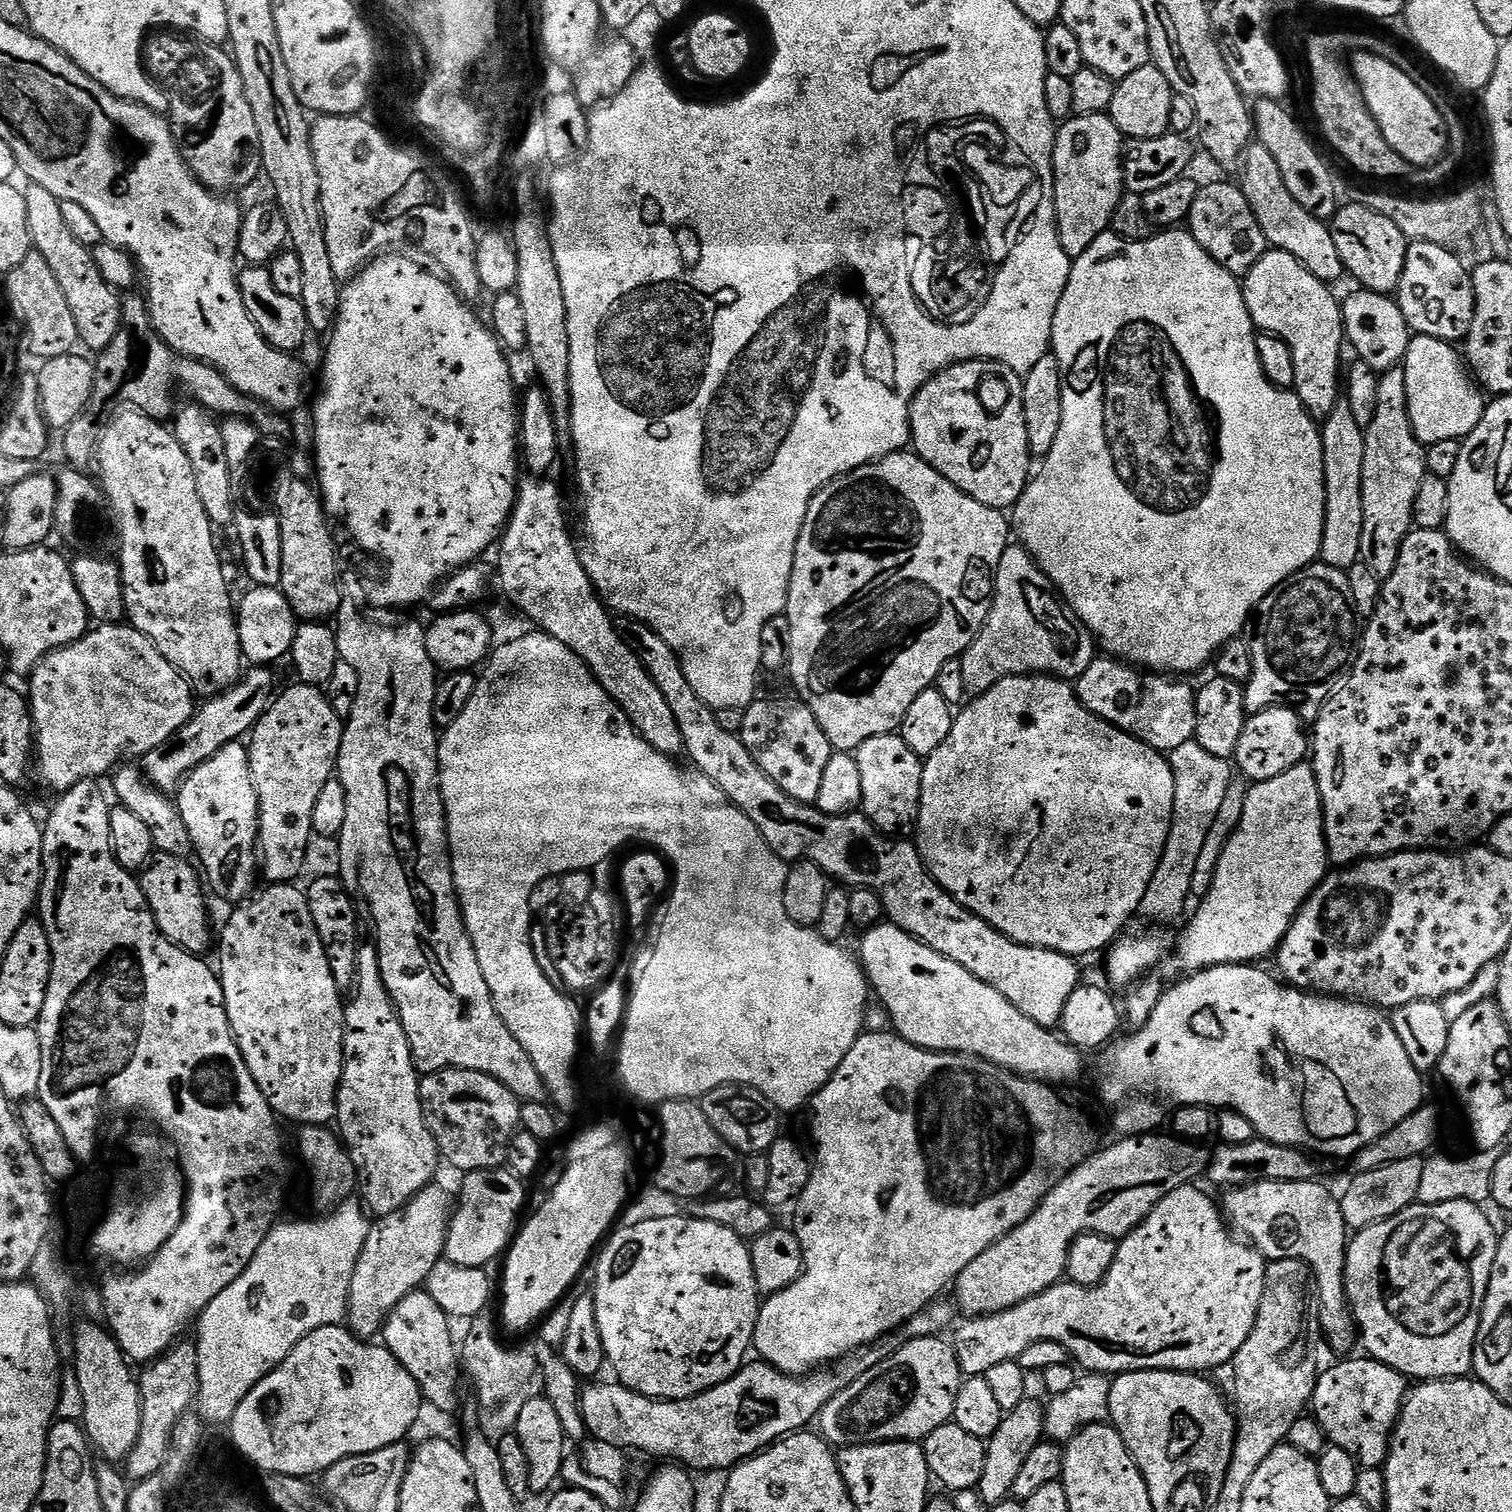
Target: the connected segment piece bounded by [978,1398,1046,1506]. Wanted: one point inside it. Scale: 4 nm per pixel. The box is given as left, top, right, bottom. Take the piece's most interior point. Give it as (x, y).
(1023, 1428)

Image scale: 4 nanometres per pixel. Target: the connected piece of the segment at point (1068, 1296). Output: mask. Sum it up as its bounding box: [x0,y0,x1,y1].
[950,1183,1266,1377]

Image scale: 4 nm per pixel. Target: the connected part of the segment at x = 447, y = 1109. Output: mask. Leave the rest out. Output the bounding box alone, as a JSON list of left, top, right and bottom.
[420,1068,522,1174]

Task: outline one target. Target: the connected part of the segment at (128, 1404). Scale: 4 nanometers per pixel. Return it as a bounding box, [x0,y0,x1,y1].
[74,1323,142,1462]

